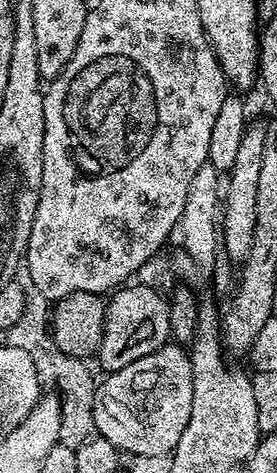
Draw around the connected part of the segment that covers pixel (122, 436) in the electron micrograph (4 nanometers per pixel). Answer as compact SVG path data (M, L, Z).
M166 343L151 355L135 359L117 373L110 373L97 385L94 397L94 427L103 439L127 455L163 456L172 454L191 416L192 365L189 354L176 343Z

